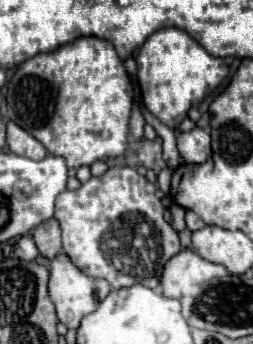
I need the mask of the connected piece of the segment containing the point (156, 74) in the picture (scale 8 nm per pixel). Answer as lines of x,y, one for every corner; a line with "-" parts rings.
164,28
154,32
142,44
136,56
136,64
138,64
138,82
144,106
162,124
174,130
188,116
192,104
198,104
208,94
212,94
228,74
228,68
222,58
210,56
196,40
192,40
180,28

